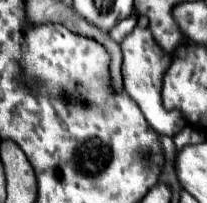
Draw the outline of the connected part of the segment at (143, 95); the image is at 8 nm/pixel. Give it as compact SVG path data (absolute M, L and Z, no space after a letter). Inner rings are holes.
M135 27L123 41L121 41L121 51L123 51L123 65L121 65L121 75L123 75L123 85L127 95L139 105L139 109L143 111L147 123L161 135L177 135L187 121L181 117L179 111L167 111L161 105L161 77L165 73L165 69L171 63L171 55L165 55L161 51L161 47L153 41L151 33L147 29L139 29Z

